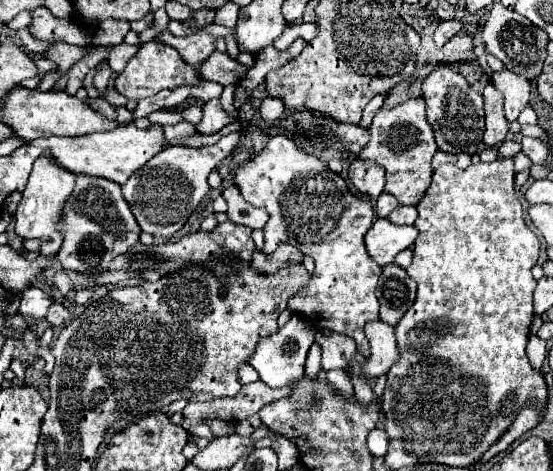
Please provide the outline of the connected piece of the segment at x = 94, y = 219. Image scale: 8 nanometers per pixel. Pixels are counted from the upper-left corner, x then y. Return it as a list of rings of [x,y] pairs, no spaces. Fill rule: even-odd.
[[[77,176],[77,186],[63,210],[61,232],[63,246],[57,254],[61,266],[79,274],[101,274],[109,270],[113,258],[127,254],[139,242],[141,228],[123,200],[119,184],[105,178]]]

